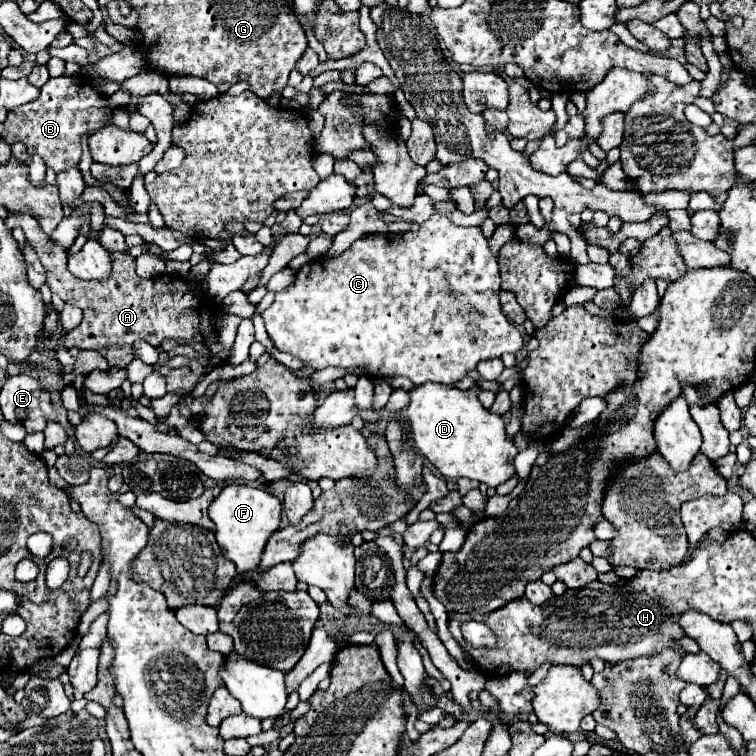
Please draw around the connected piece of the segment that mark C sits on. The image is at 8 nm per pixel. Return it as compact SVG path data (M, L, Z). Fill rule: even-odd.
M432 214L416 232L402 232L402 234L366 234L352 242L352 246L342 252L340 256L320 256L318 260L312 260L304 264L300 270L296 270L296 278L292 286L286 290L276 292L276 298L268 310L262 312L266 332L274 346L280 352L288 352L294 358L302 360L304 366L314 368L316 372L324 368L362 368L366 370L368 378L396 378L404 376L412 380L416 386L426 384L426 382L438 382L446 386L454 386L458 380L462 380L470 370L476 370L478 362L490 360L490 358L500 358L506 352L516 354L524 346L524 336L520 334L520 328L514 326L506 314L502 312L500 306L500 266L496 256L488 248L488 238L482 234L480 228L464 228L456 226L448 216Z

